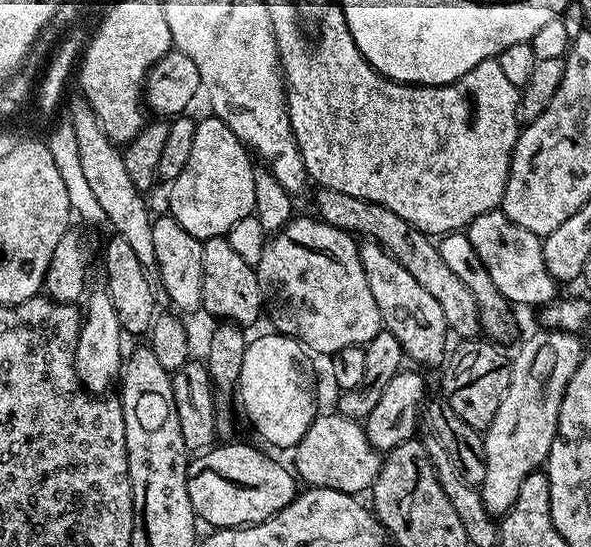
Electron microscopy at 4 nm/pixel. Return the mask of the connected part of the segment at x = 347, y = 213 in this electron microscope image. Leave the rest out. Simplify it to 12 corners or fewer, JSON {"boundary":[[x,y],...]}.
{"boundary":[[319,188],[321,220],[374,241],[440,303],[455,338],[479,336],[472,291],[437,244],[380,203]]}

